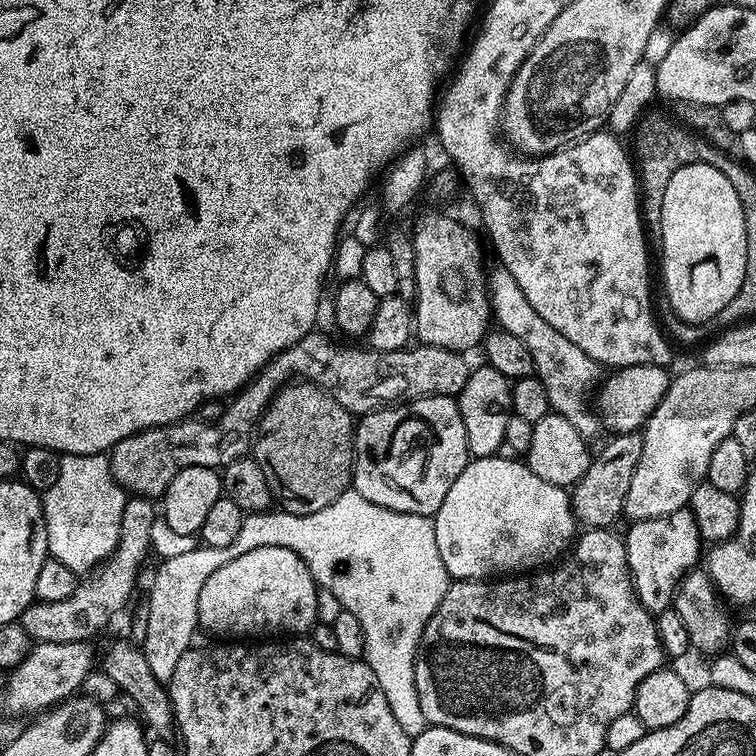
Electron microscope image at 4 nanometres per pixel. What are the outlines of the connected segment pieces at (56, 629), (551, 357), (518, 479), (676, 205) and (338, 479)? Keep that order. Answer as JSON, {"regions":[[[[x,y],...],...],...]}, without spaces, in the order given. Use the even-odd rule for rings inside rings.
{"regions":[[[[129,495],[124,502],[122,510],[122,526],[118,534],[116,549],[106,557],[103,564],[92,569],[81,579],[79,586],[70,594],[70,598],[62,598],[62,602],[46,602],[45,600],[36,600],[25,612],[20,615],[19,624],[24,627],[26,634],[31,636],[33,641],[49,644],[50,642],[85,642],[91,641],[95,632],[100,632],[108,624],[108,619],[115,612],[120,612],[124,608],[124,603],[132,596],[132,591],[136,588],[136,579],[140,576],[140,567],[144,564],[144,559],[150,556],[153,551],[151,544],[151,523],[158,516],[156,508],[151,499],[147,496]]],[[[496,266],[493,272],[491,269],[487,273],[486,283],[490,312],[495,323],[497,320],[500,323],[497,325],[503,331],[514,334],[514,338],[518,338],[522,346],[530,350],[535,375],[540,377],[542,386],[546,386],[548,391],[551,411],[566,418],[566,422],[570,422],[570,426],[574,426],[574,430],[578,430],[584,440],[595,441],[595,436],[602,429],[602,421],[595,407],[591,403],[587,404],[587,400],[592,387],[601,383],[602,365],[578,350],[578,346],[574,346],[574,342],[570,342],[566,334],[558,334],[558,330],[554,330],[554,326],[550,326],[550,322],[546,322],[546,318],[542,318],[542,314],[538,314],[538,310],[534,310],[530,302],[526,302],[526,294],[522,294],[522,286],[514,282],[514,274],[510,274],[510,270]]],[[[496,455],[469,459],[454,486],[450,486],[446,502],[442,502],[436,511],[434,523],[438,554],[442,554],[449,577],[456,580],[496,578],[501,574],[520,574],[525,570],[551,565],[555,556],[563,557],[571,549],[578,536],[572,497],[565,489],[542,482],[538,474],[529,470],[527,463],[520,460],[504,461]]],[[[709,164],[682,166],[664,188],[660,219],[660,272],[664,275],[667,307],[676,311],[679,320],[688,324],[707,324],[718,310],[737,296],[746,272],[746,222],[738,190],[730,186],[730,178]]],[[[289,382],[268,404],[256,426],[254,443],[250,449],[252,459],[262,466],[268,484],[278,493],[283,511],[305,516],[307,512],[317,512],[330,502],[334,502],[349,491],[352,483],[352,466],[354,463],[354,416],[347,412],[330,393],[324,392],[316,384],[307,382]]]]}

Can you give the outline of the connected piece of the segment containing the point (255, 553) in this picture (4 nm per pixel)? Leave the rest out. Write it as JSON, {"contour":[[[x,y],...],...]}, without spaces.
{"contour":[[[255,548],[206,578],[198,598],[199,627],[213,632],[216,638],[260,638],[263,632],[308,634],[318,623],[318,596],[310,566],[294,550]]]}

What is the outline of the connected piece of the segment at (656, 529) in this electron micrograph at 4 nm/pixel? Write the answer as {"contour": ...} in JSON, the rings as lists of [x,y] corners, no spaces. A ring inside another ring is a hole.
{"contour":[[[683,508],[674,514],[635,521],[629,527],[624,541],[636,596],[648,612],[662,613],[671,607],[681,577],[699,563],[699,556],[701,559],[704,542],[700,539],[697,523],[691,511]]]}

